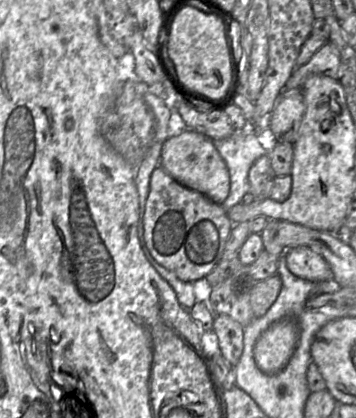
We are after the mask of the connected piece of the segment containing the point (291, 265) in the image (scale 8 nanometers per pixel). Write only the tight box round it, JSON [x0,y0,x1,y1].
[284,247,333,283]

